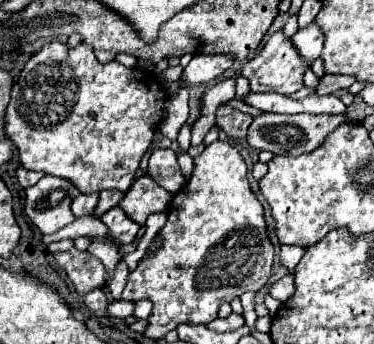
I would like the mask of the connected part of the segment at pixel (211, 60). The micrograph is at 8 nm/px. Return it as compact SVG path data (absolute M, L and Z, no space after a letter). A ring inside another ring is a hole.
M197 53L193 55L191 63L183 73L183 87L207 83L219 75L223 75L233 65L233 55L207 55Z

